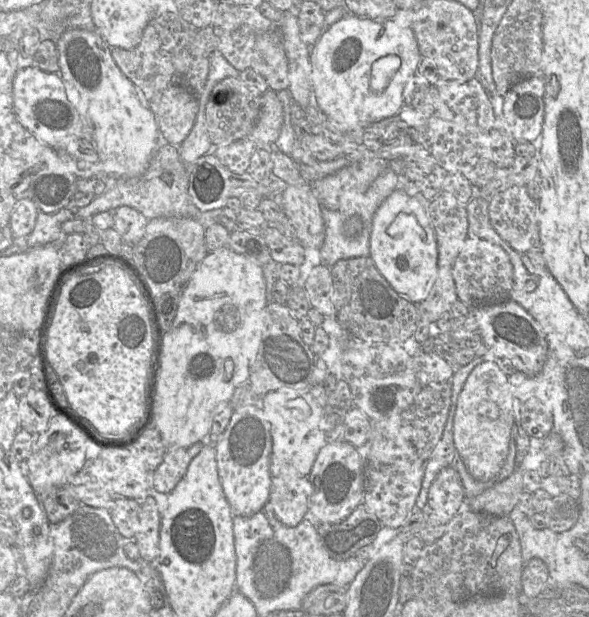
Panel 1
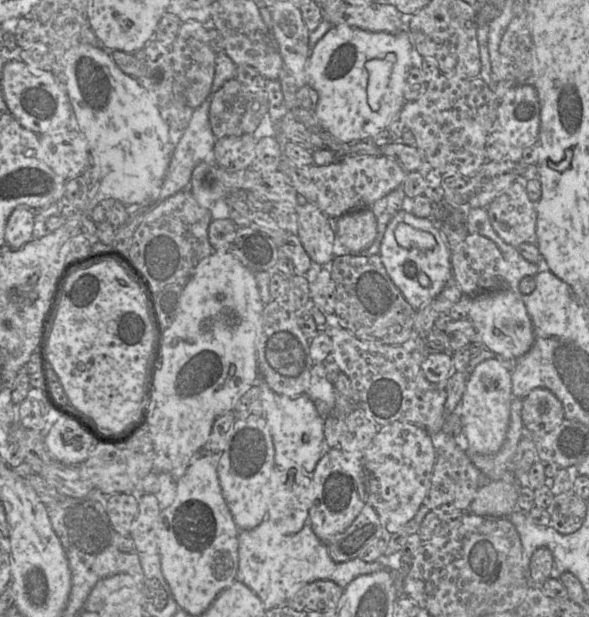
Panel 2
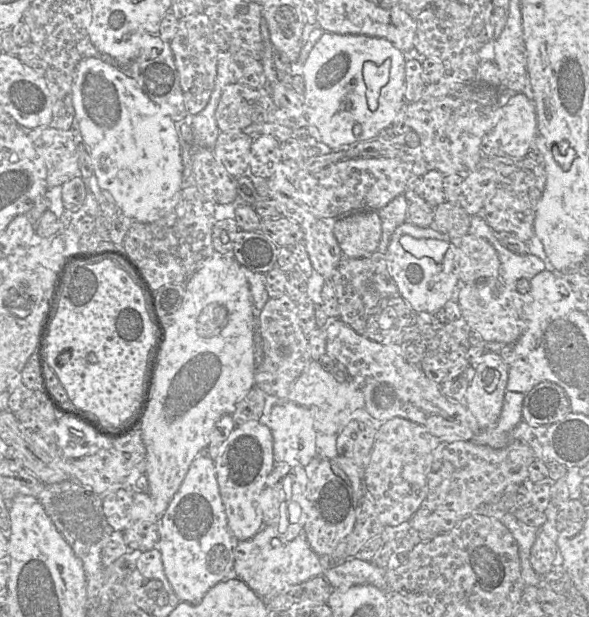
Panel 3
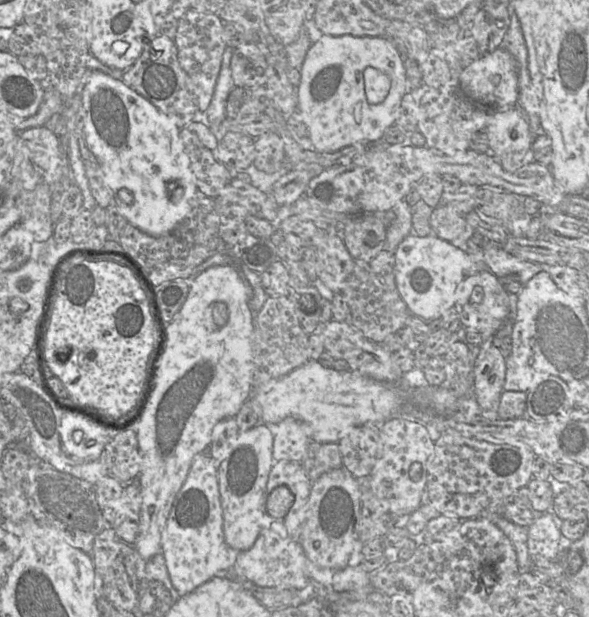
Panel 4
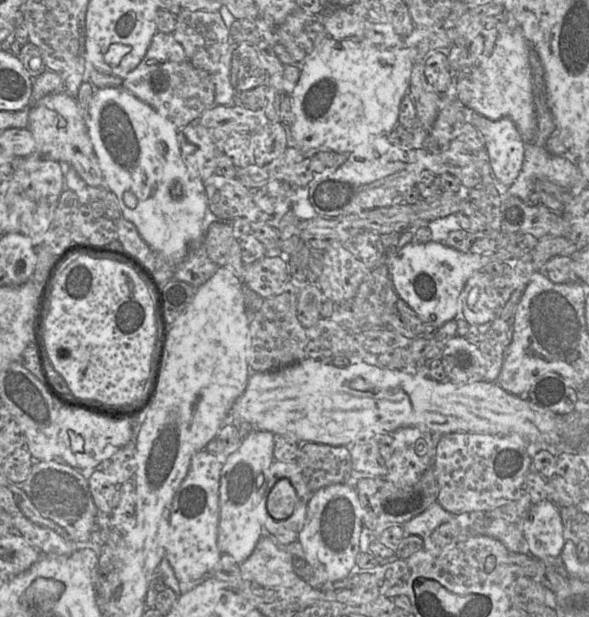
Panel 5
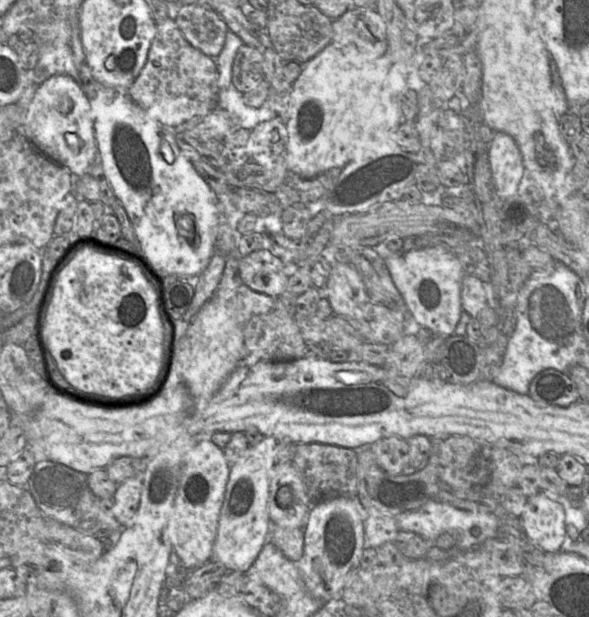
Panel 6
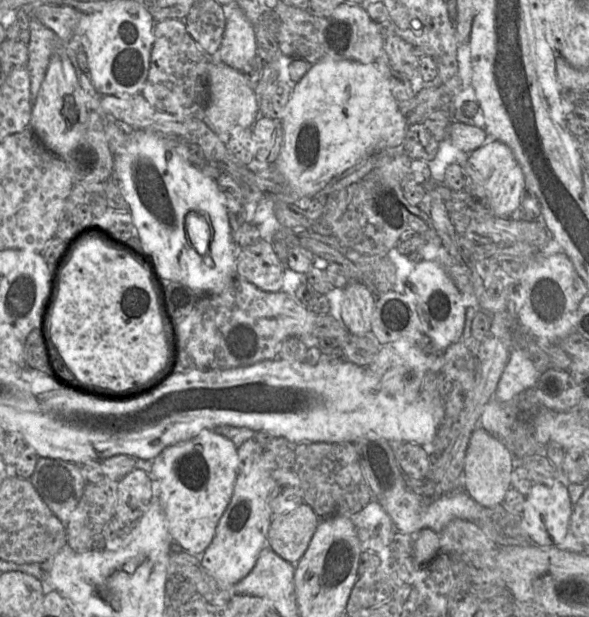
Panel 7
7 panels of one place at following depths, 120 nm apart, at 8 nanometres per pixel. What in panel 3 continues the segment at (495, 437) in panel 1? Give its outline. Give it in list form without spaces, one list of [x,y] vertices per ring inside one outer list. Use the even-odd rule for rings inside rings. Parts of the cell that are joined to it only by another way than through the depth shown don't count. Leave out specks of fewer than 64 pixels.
[[[486,352],[481,356],[466,393],[465,406],[477,420],[480,429],[493,425],[499,418],[506,393],[508,368],[496,353]]]

